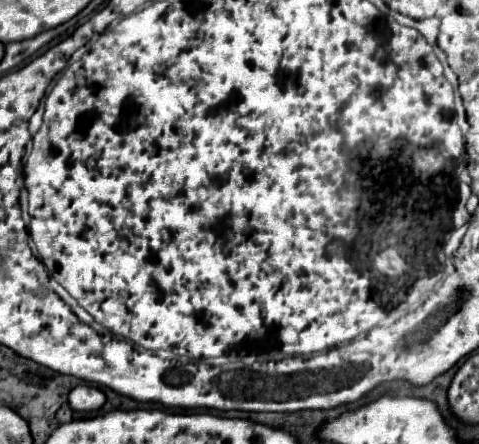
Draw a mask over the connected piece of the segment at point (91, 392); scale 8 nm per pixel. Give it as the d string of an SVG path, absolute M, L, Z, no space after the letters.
M77 386L69 392L69 406L75 412L97 412L105 404L105 394L95 386Z

